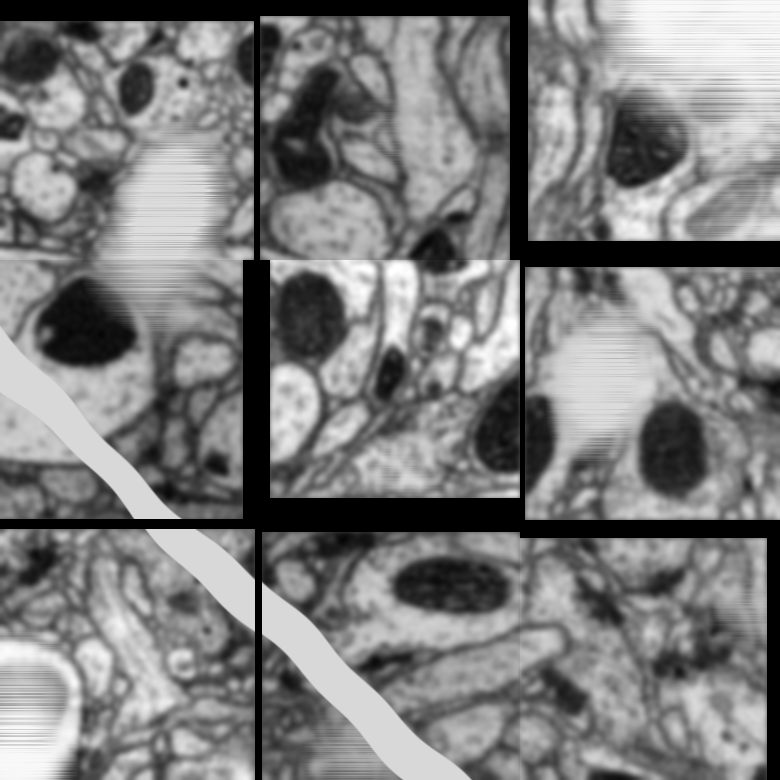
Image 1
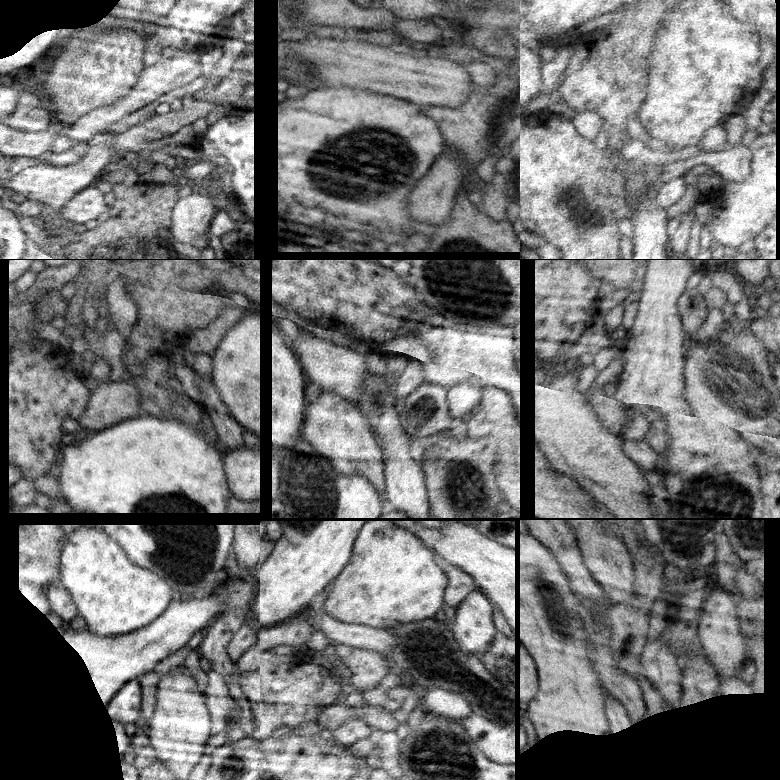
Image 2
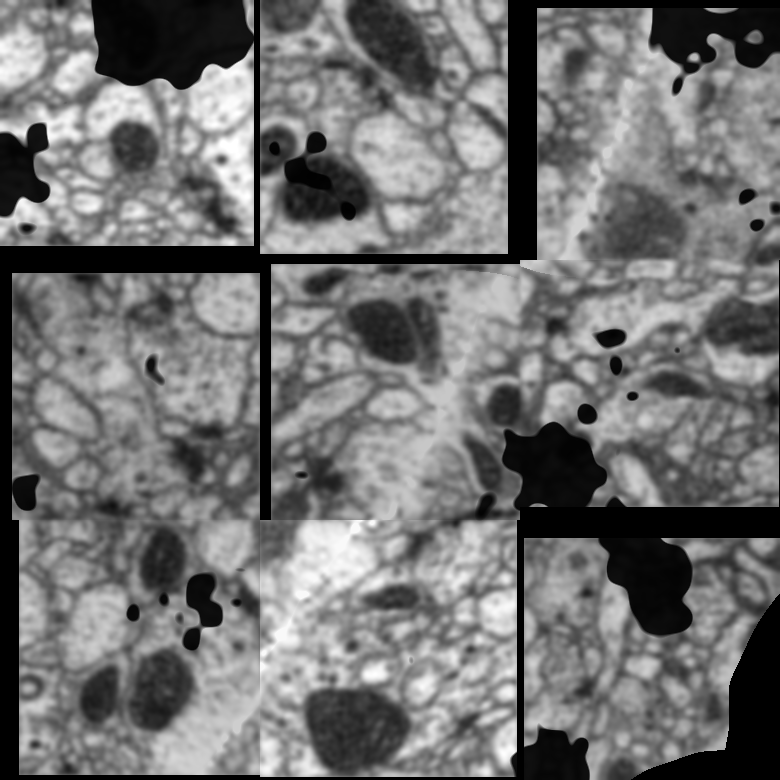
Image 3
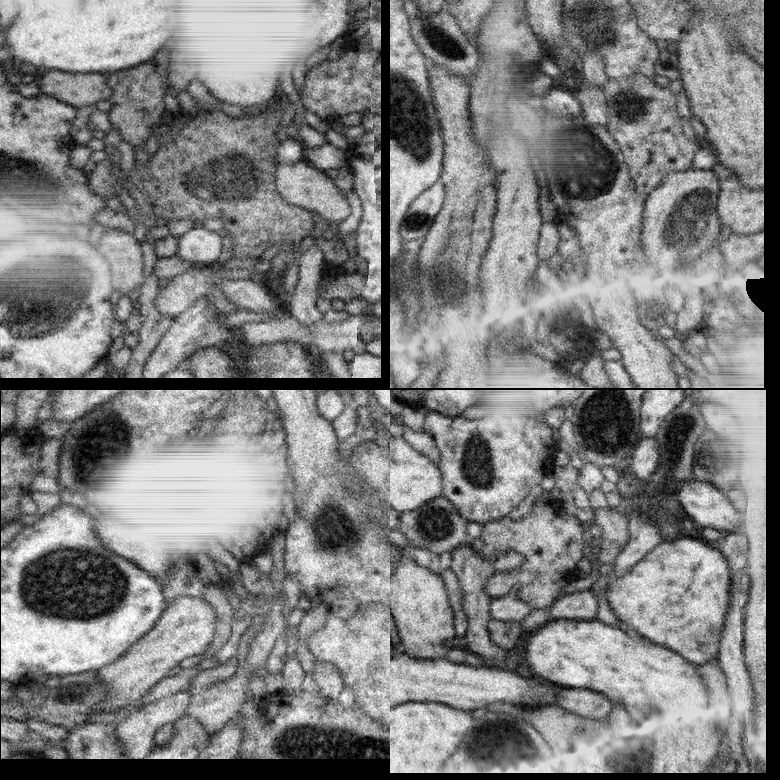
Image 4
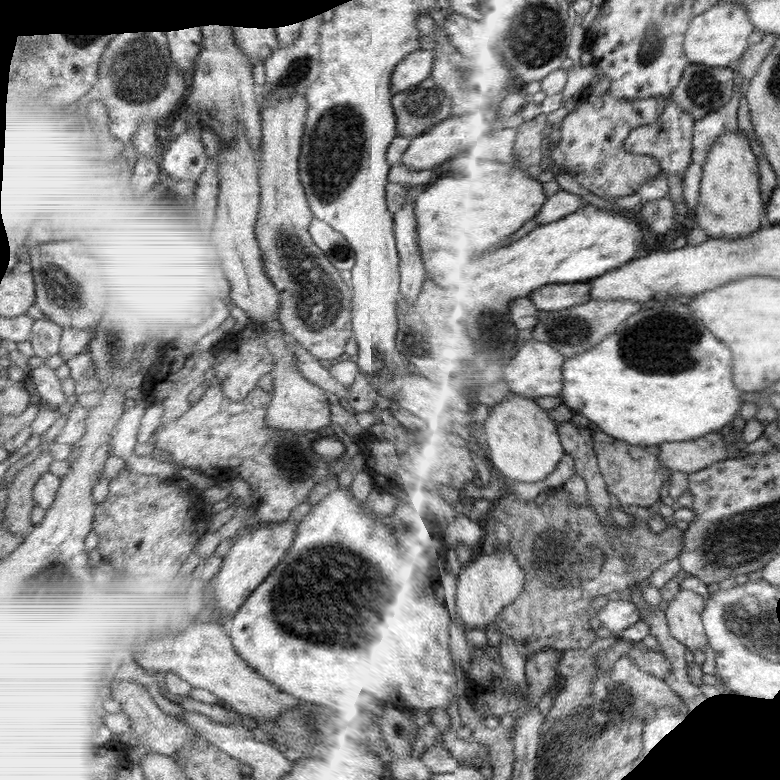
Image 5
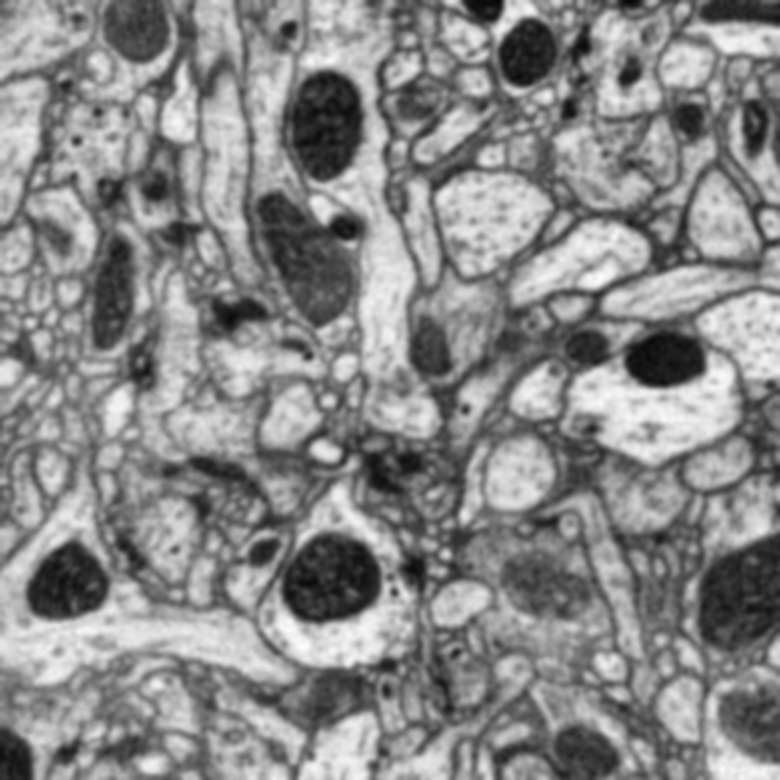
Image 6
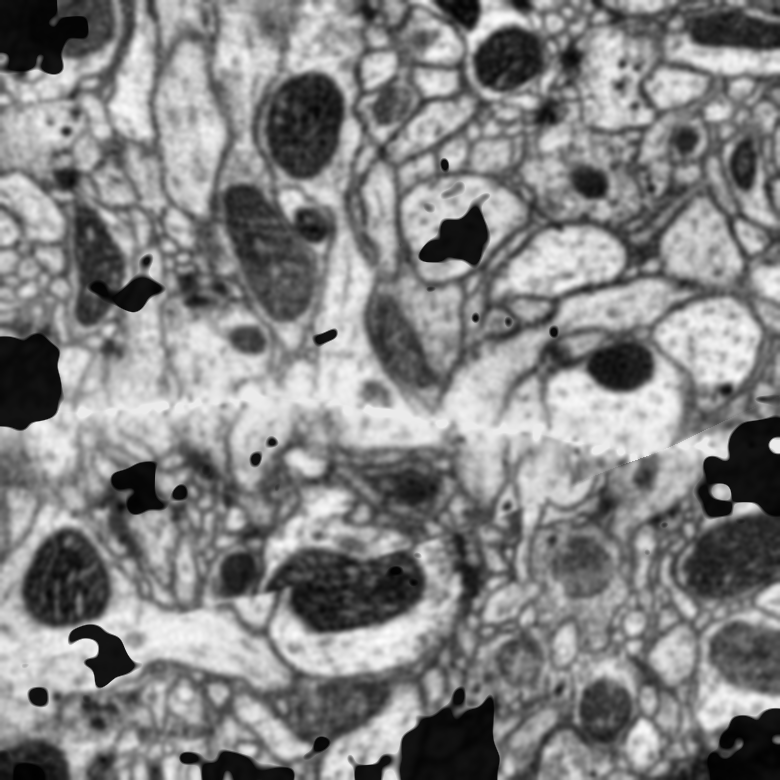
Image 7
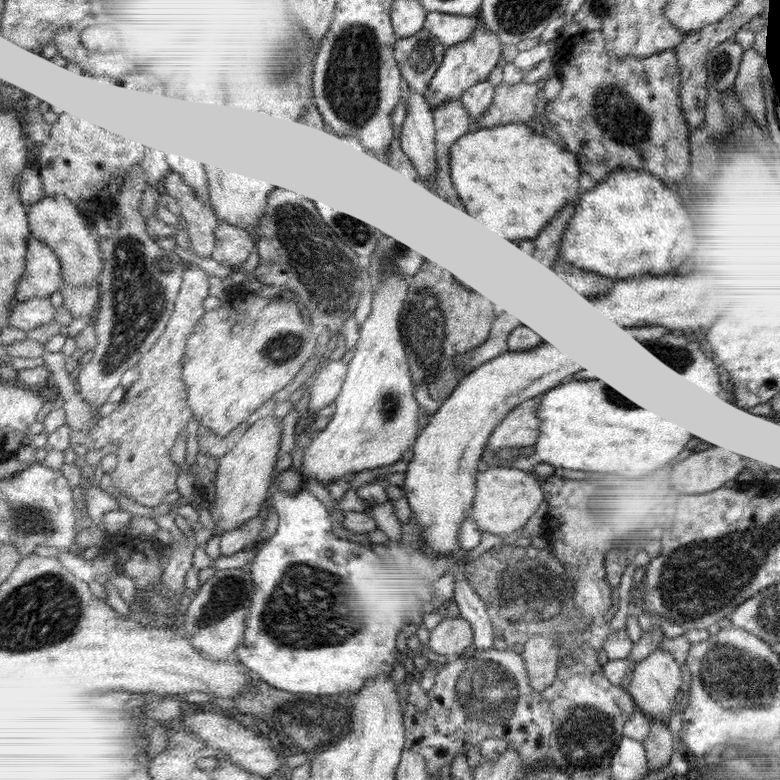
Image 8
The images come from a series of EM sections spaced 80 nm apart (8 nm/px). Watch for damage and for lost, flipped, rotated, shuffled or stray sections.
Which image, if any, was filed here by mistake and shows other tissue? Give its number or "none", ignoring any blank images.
3

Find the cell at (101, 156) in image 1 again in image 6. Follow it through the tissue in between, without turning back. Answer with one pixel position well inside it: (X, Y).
(689, 112)

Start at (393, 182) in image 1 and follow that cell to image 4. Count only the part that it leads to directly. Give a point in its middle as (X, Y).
(700, 502)

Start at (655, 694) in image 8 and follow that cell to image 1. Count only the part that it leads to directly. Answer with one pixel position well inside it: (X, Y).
(96, 661)

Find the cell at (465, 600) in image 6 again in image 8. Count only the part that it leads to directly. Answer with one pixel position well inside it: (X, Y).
(452, 636)

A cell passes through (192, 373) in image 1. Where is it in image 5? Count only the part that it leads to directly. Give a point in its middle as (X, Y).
(536, 373)

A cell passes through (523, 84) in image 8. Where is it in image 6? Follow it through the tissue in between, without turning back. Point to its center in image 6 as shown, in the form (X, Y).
(523, 150)

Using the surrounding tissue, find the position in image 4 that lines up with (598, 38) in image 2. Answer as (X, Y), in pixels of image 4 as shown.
(343, 587)

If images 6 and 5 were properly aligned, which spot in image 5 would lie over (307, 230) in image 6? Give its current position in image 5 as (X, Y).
(310, 252)

